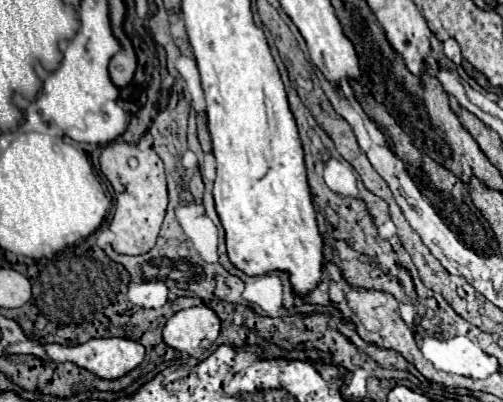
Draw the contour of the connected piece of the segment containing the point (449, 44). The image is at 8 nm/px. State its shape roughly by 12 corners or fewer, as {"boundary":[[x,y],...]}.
{"boundary":[[454,38],[444,40],[444,54],[454,62],[462,62],[460,46]]}

